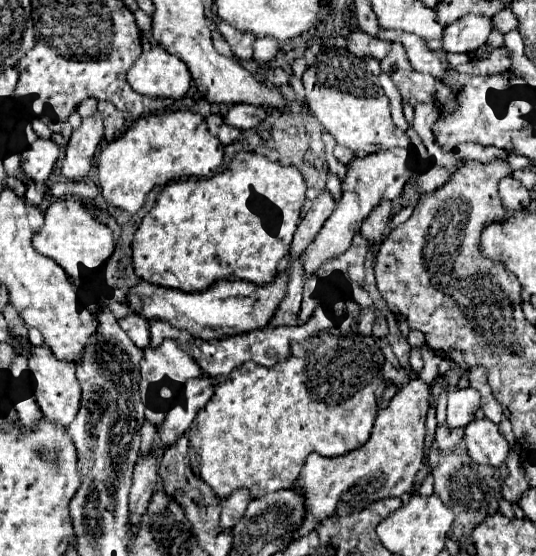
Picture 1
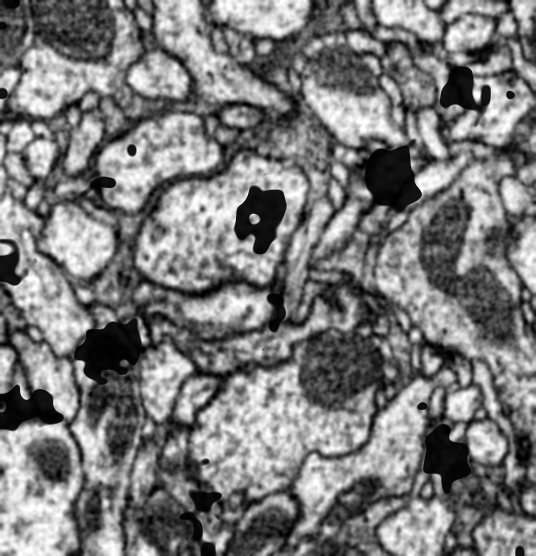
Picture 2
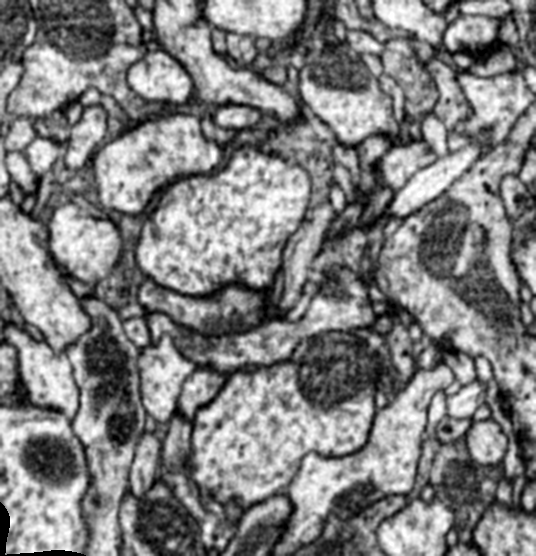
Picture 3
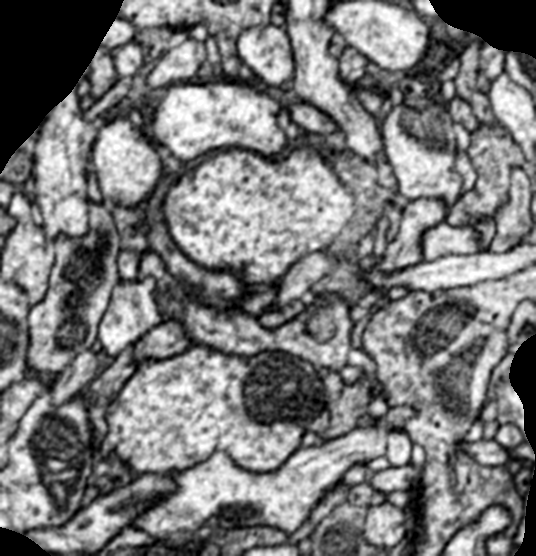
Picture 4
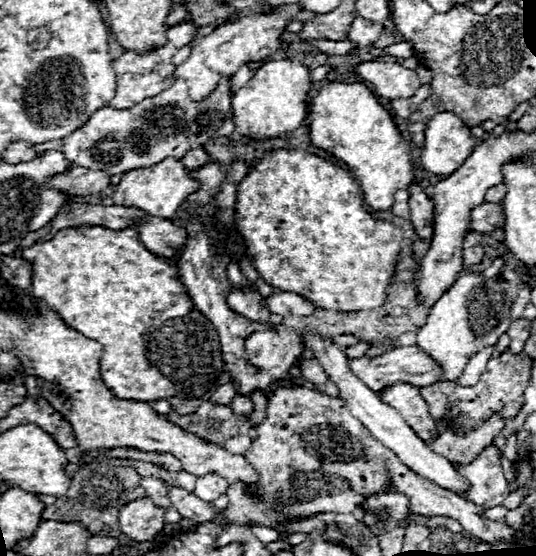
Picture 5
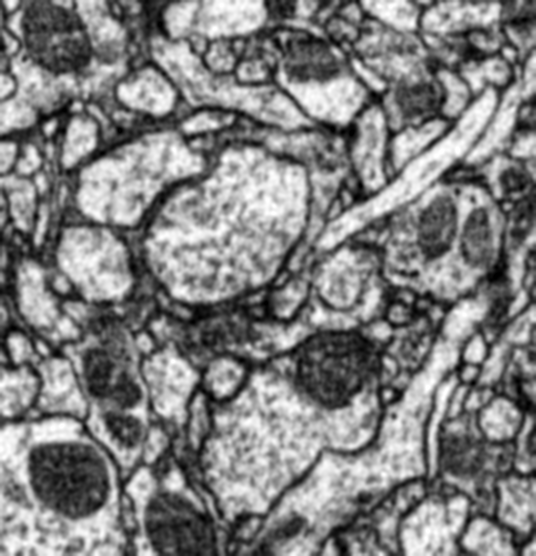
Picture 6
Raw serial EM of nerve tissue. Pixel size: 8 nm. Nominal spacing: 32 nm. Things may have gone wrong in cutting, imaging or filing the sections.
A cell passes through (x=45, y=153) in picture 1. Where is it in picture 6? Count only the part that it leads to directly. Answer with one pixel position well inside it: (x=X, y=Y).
(x=30, y=159)

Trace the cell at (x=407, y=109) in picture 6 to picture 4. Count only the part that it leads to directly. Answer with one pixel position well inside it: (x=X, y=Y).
(x=494, y=153)

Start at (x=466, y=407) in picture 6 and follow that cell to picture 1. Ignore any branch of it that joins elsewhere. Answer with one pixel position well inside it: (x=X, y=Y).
(x=445, y=439)

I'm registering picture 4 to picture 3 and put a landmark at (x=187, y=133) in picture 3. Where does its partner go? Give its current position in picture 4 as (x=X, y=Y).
(x=265, y=112)

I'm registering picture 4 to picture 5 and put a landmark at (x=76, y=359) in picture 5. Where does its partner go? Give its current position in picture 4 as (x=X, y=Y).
(x=218, y=480)

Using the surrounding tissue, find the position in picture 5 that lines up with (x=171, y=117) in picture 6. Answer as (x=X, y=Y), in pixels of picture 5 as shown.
(x=422, y=171)

